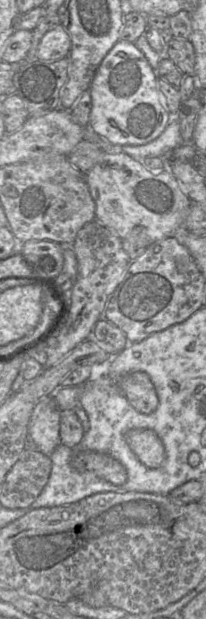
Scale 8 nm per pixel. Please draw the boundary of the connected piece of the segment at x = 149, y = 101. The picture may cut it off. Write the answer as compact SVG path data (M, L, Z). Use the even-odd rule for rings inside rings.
M132 42L115 43L98 66L89 92L89 127L113 144L147 144L162 134L173 117L160 94L156 71Z

